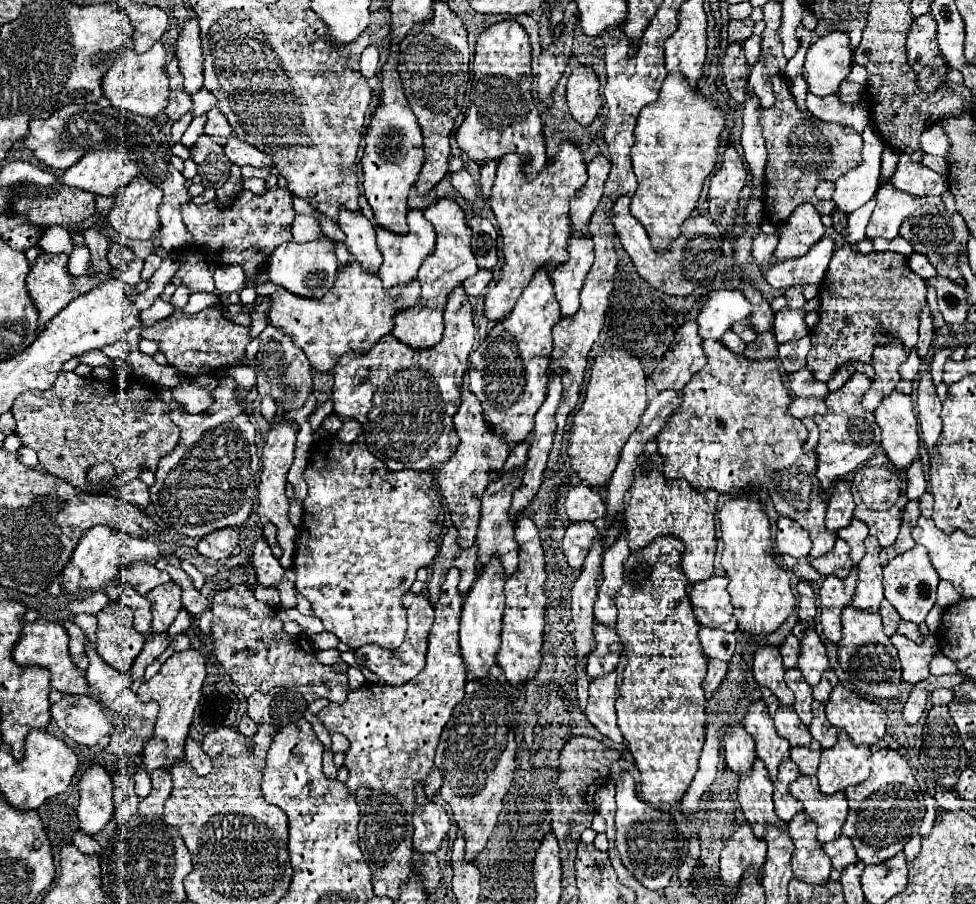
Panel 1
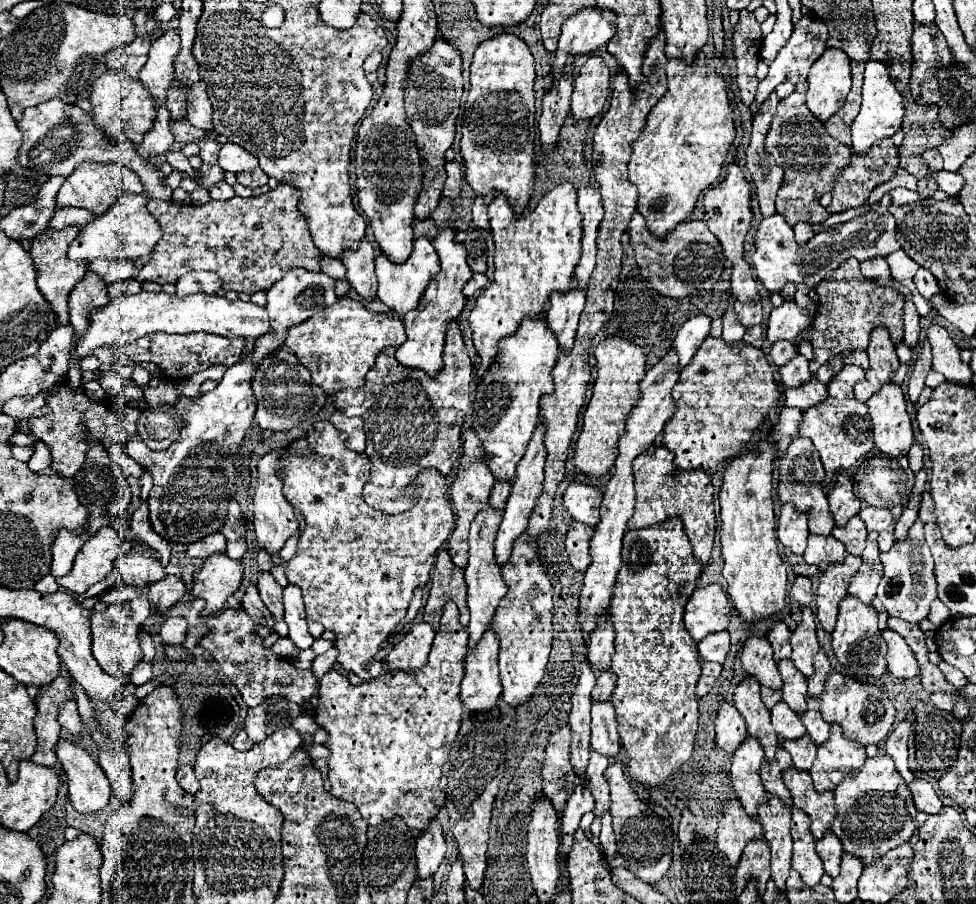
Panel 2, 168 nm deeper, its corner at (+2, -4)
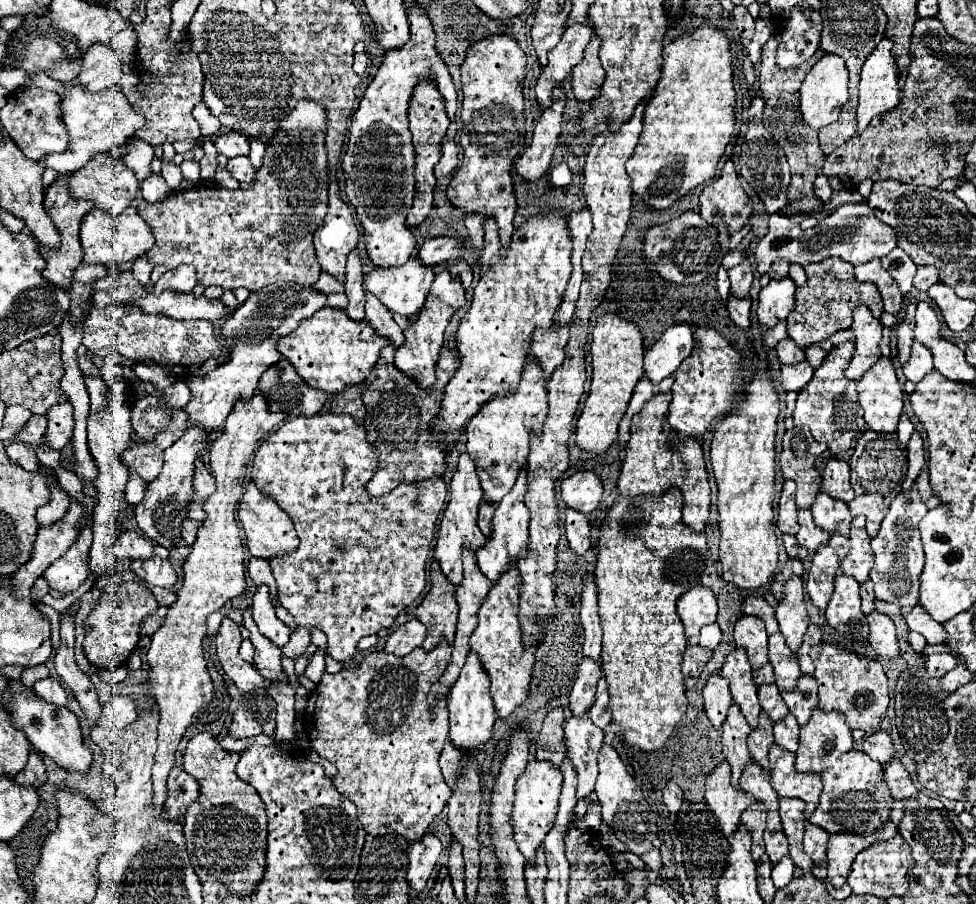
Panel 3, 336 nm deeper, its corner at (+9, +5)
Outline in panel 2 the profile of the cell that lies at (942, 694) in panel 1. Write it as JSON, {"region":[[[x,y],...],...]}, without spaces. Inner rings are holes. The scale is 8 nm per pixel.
{"region":[[[948,692],[930,694],[930,702],[940,710],[948,710],[948,712],[952,710],[952,694],[948,694]]]}

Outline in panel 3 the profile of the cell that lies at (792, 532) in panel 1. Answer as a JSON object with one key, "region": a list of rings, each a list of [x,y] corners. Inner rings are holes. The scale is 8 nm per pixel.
{"region":[[[787,479],[781,491],[779,499],[779,519],[777,525],[783,533],[797,535],[799,523],[797,523],[797,505],[795,505],[795,481]]]}

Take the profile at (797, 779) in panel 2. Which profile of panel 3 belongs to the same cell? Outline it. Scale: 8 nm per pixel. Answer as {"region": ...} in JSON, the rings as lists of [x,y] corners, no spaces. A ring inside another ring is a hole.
{"region":[[[779,745],[769,747],[771,761],[771,785],[779,797],[799,797],[807,803],[807,815],[819,805],[823,789],[821,777],[815,773],[799,773],[795,769],[795,753],[781,749]]]}

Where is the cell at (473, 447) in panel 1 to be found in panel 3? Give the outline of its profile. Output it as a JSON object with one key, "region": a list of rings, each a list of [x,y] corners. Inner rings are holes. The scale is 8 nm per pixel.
{"region":[[[461,455],[455,477],[453,477],[451,487],[449,487],[449,503],[443,511],[443,517],[441,517],[441,523],[439,523],[439,537],[437,537],[437,545],[435,545],[435,559],[439,561],[439,565],[443,569],[443,575],[447,577],[447,581],[453,587],[459,587],[461,581],[463,581],[461,551],[463,549],[477,551],[487,541],[485,535],[481,533],[481,529],[477,527],[477,509],[479,509],[481,501],[483,501],[483,489],[479,485],[479,477],[475,473],[475,463],[469,455]]]}

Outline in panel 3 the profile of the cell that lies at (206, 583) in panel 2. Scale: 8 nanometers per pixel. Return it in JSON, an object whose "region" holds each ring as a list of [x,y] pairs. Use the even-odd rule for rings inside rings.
{"region":[[[259,389],[253,397],[237,399],[237,407],[229,413],[221,435],[209,445],[209,469],[215,477],[215,493],[205,499],[203,511],[207,519],[203,521],[197,541],[191,547],[191,553],[183,565],[185,577],[181,589],[175,593],[177,601],[169,607],[163,627],[151,637],[147,649],[149,663],[149,681],[145,695],[149,695],[159,711],[159,737],[157,737],[157,755],[153,765],[153,813],[157,817],[165,809],[165,781],[169,769],[175,763],[177,745],[189,725],[193,725],[209,707],[213,699],[213,683],[207,673],[207,663],[203,657],[203,639],[207,635],[207,617],[213,611],[219,611],[231,599],[245,593],[245,567],[243,567],[243,541],[237,527],[237,505],[245,491],[247,465],[253,451],[259,447],[261,437],[265,437],[273,427],[285,421],[287,415],[269,411],[267,401]]]}

